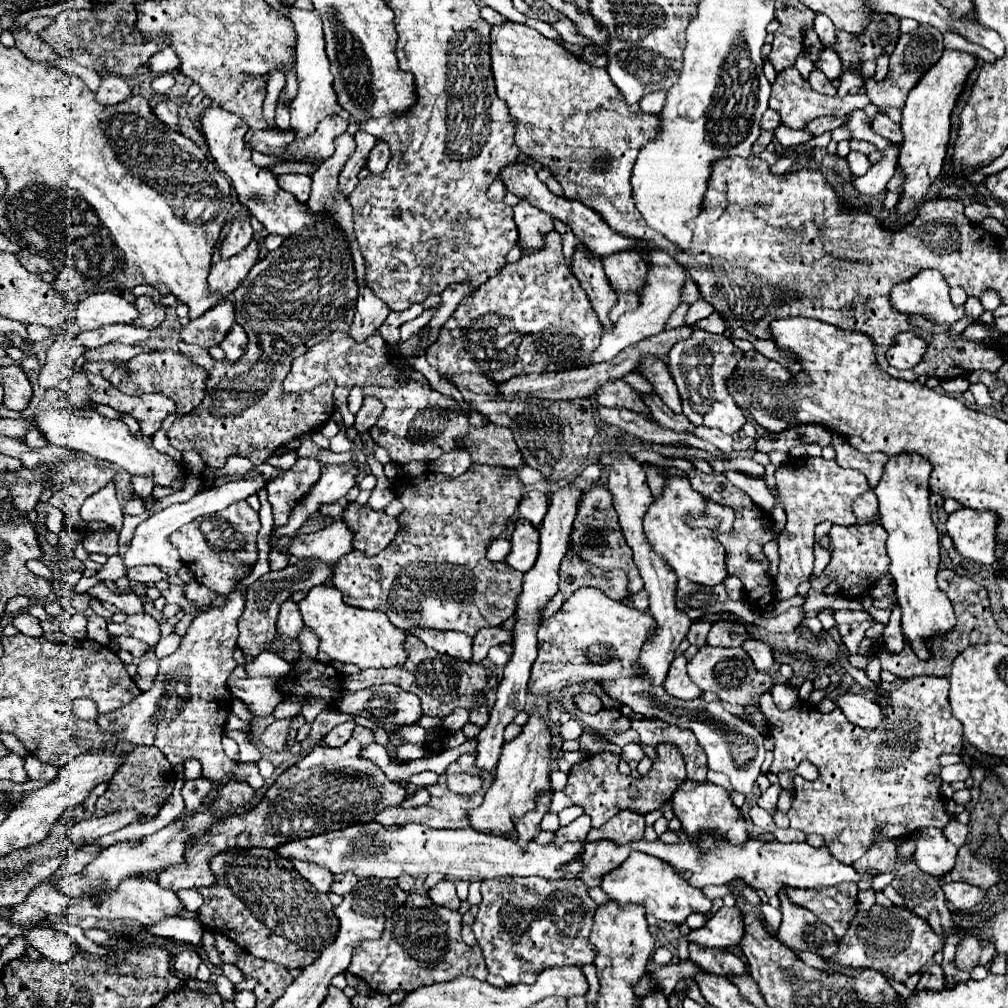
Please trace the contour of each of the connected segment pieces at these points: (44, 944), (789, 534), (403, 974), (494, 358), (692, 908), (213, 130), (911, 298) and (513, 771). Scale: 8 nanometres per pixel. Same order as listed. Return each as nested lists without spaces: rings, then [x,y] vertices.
[[[32,927],[32,929],[18,929],[18,935],[26,937],[32,947],[36,947],[46,959],[68,963],[78,953],[76,941],[58,929],[52,927]]]
[[[806,457],[806,459],[790,459],[782,467],[776,469],[774,477],[778,483],[780,495],[774,497],[766,485],[764,479],[758,477],[748,477],[738,471],[726,471],[724,477],[742,489],[744,493],[750,495],[750,499],[760,505],[760,509],[770,511],[776,503],[782,503],[788,515],[788,523],[778,539],[778,553],[780,553],[780,567],[778,567],[778,577],[776,577],[776,597],[778,599],[790,599],[798,593],[798,585],[802,581],[808,581],[812,575],[812,565],[810,563],[810,547],[814,539],[814,527],[822,521],[832,521],[836,525],[852,525],[856,523],[856,517],[852,513],[852,501],[866,493],[868,481],[862,473],[854,469],[842,469],[834,459],[826,461],[822,457]]]
[[[416,891],[408,893],[408,899],[400,909],[386,919],[386,929],[376,941],[362,941],[352,953],[348,971],[368,983],[372,991],[394,993],[398,989],[410,993],[418,987],[452,981],[460,975],[470,975],[486,981],[486,965],[478,947],[468,947],[462,941],[462,915],[440,905],[432,907],[428,895]]]
[[[556,231],[546,235],[546,247],[542,251],[522,255],[518,263],[506,263],[502,271],[478,287],[470,297],[464,297],[452,317],[442,327],[438,341],[428,347],[426,359],[430,365],[438,367],[440,373],[480,373],[484,377],[502,381],[528,373],[556,371],[554,361],[586,359],[604,333],[586,291],[580,287],[576,277],[572,277],[568,265],[562,257],[562,239]]]
[[[632,851],[618,869],[610,871],[602,879],[600,887],[618,905],[638,903],[646,909],[646,913],[674,925],[682,925],[692,913],[708,913],[712,907],[712,901],[702,893],[702,889],[692,887],[686,879],[678,875],[678,871],[672,865],[660,861],[658,857],[648,857],[638,851]]]
[[[210,105],[208,109],[204,109],[198,115],[198,121],[200,121],[200,131],[206,139],[208,149],[212,153],[214,161],[218,163],[218,167],[232,181],[232,185],[238,193],[238,201],[244,207],[248,207],[248,211],[266,227],[268,233],[288,237],[290,233],[298,233],[298,231],[302,231],[306,227],[312,227],[316,223],[314,217],[308,213],[306,205],[298,203],[296,197],[292,197],[292,193],[278,187],[276,175],[270,169],[260,169],[258,165],[252,163],[252,159],[250,159],[252,149],[244,141],[248,125],[244,125],[244,121],[240,117],[220,109],[218,105]]]
[[[924,269],[910,281],[896,285],[890,301],[902,313],[924,315],[938,325],[954,323],[964,317],[964,307],[954,307],[948,291],[950,287],[938,271]]]
[[[534,711],[524,725],[524,731],[508,741],[502,747],[500,763],[496,767],[496,777],[492,787],[488,789],[484,803],[478,809],[470,811],[470,823],[476,831],[494,831],[498,835],[510,835],[514,831],[512,815],[524,815],[534,809],[534,797],[544,791],[552,791],[550,785],[550,763],[552,763],[552,751],[550,751],[550,731],[546,723],[538,717],[538,711]]]

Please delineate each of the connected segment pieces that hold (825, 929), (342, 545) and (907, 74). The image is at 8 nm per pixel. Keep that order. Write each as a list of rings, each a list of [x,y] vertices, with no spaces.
[[[784,889],[780,891],[780,911],[782,923],[778,929],[778,939],[794,949],[812,951],[816,955],[832,955],[836,945],[836,935],[828,925],[824,925],[816,915],[800,905],[792,905]]]
[[[346,499],[336,501],[332,505],[322,505],[320,511],[324,515],[334,517],[334,523],[312,535],[294,537],[292,545],[288,547],[290,555],[298,559],[318,559],[330,565],[330,569],[334,569],[336,561],[340,561],[340,557],[352,551],[352,531],[342,521],[344,509],[346,509]]]
[[[918,25],[918,29],[914,33],[900,35],[900,41],[898,41],[894,53],[890,55],[890,71],[888,71],[886,79],[880,83],[876,83],[874,79],[868,79],[866,81],[866,95],[870,97],[870,101],[876,107],[884,107],[884,105],[904,107],[904,101],[906,101],[910,89],[940,59],[942,51],[944,51],[942,33],[938,29],[932,29],[930,25]]]

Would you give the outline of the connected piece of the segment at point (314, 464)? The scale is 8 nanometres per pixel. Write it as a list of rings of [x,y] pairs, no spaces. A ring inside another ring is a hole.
[[[299,458],[296,465],[282,477],[268,485],[268,501],[272,505],[274,513],[274,529],[276,525],[284,525],[292,513],[292,505],[308,493],[312,485],[316,485],[316,479],[320,479],[320,461],[313,458]]]

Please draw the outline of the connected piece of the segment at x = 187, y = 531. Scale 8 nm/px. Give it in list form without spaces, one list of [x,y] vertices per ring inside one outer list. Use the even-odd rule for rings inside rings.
[[[246,501],[232,503],[224,511],[218,511],[214,519],[210,519],[210,531],[204,533],[202,521],[194,521],[174,531],[170,535],[170,541],[172,545],[178,547],[184,565],[194,573],[194,579],[200,585],[216,591],[218,595],[228,595],[234,589],[236,581],[250,575],[252,567],[258,561],[258,547],[256,547],[256,535],[260,531],[258,513]],[[210,531],[214,543],[210,541]]]

